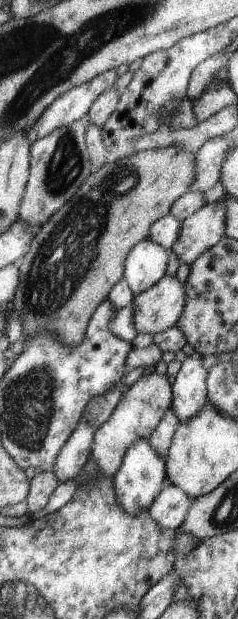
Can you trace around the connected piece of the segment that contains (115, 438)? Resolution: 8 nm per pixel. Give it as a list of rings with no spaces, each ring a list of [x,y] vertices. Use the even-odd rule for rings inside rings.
[[[151,373],[141,375],[127,389],[115,408],[113,415],[97,430],[91,449],[91,461],[97,465],[97,472],[105,477],[114,477],[122,468],[127,453],[139,439],[149,441],[163,417],[172,409],[174,401],[174,385],[169,383],[168,374]]]

